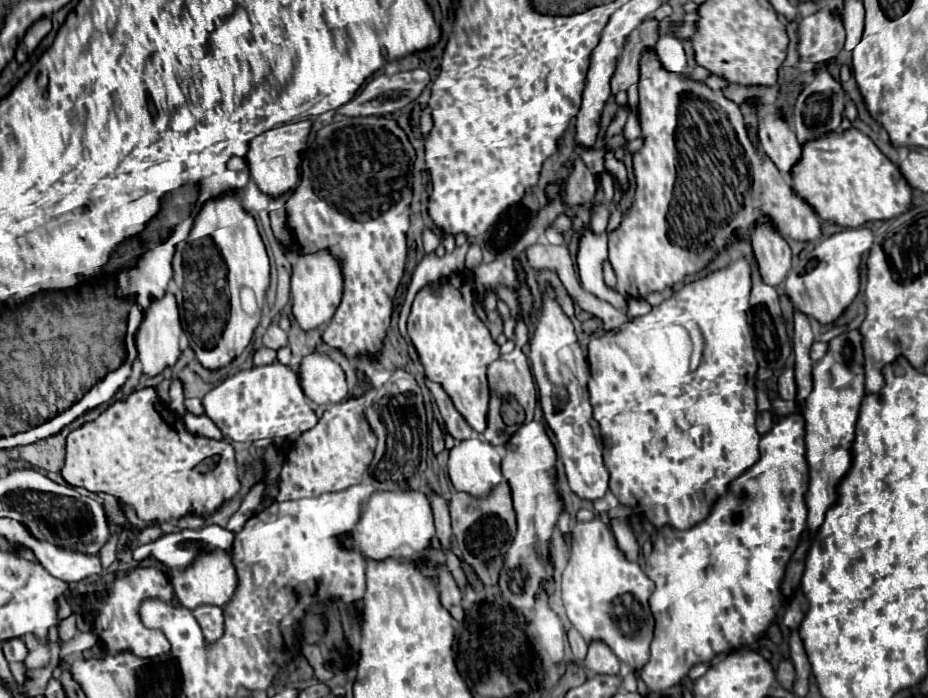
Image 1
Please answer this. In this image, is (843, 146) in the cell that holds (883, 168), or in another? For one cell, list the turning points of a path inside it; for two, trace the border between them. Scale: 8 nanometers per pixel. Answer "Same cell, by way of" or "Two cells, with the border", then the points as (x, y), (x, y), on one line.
Same cell, by way of (879, 177), (868, 163)

